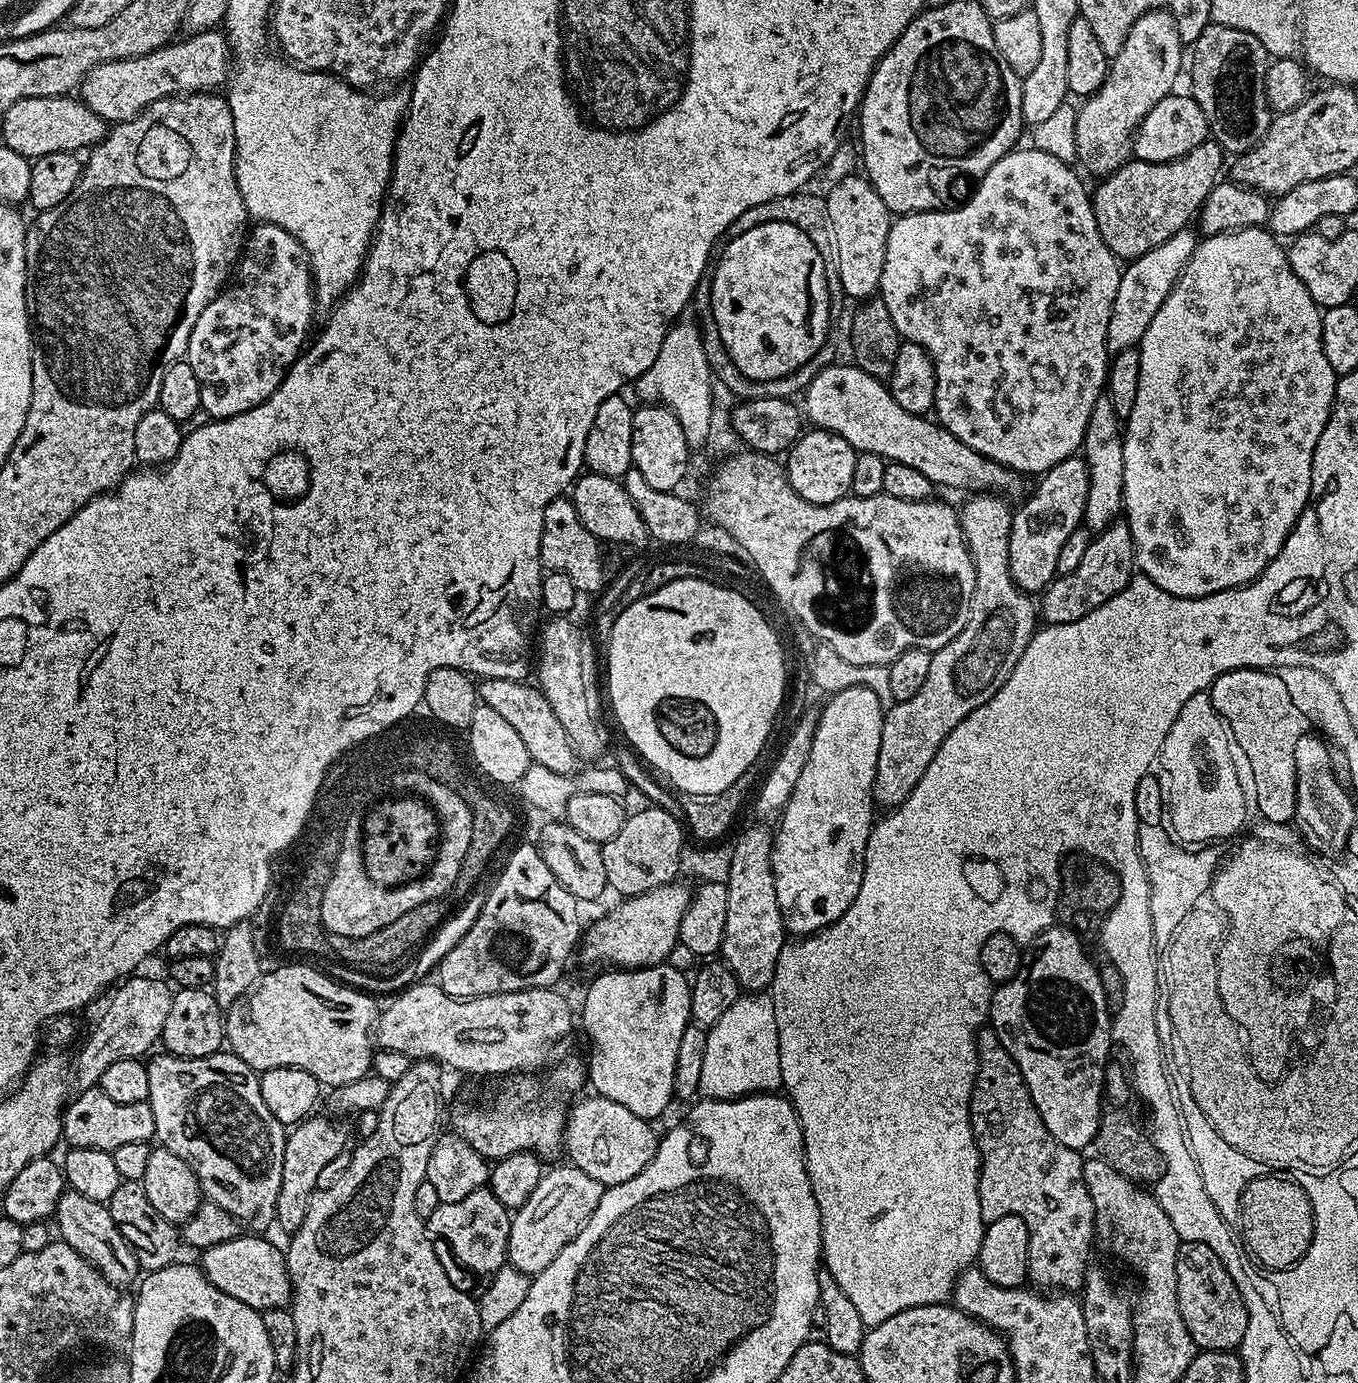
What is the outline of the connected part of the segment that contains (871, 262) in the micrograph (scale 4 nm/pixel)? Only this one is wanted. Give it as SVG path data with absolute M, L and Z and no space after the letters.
M853 174L827 189L830 226L834 230L839 253L839 273L845 297L863 302L877 295L882 278L882 262L886 262L886 238L894 219L886 202L878 198L878 190L863 175Z

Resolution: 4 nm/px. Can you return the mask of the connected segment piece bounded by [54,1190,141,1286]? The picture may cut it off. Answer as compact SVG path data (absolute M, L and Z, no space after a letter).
M65 1190L58 1198L55 1220L54 1228L59 1239L78 1254L82 1254L82 1258L86 1258L90 1266L97 1268L102 1278L106 1278L106 1282L125 1286L124 1284L130 1283L132 1279L137 1279L136 1272L141 1271L140 1263L136 1260L134 1250L126 1242L126 1238L122 1238L118 1226L114 1226L114 1218L110 1218L107 1204L94 1202L94 1198L86 1198L86 1194Z

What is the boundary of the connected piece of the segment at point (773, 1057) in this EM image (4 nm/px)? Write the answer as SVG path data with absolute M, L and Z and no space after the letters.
M767 991L742 994L734 1002L734 1006L730 1006L730 1010L726 1010L726 1014L722 1014L722 1018L718 1018L716 1025L713 1028L707 1029L707 1033L706 1055L702 1061L702 1082L700 1083L700 1092L707 1099L737 1100L739 1096L750 1096L754 1092L776 1092L781 1087L782 1074L780 1073L780 1059L778 1058L778 1022L774 1018L774 1002Z

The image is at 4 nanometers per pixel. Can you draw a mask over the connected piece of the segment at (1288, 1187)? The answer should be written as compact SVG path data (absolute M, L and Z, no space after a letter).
M1261 1174L1240 1195L1239 1235L1245 1249L1267 1270L1289 1268L1306 1254L1316 1229L1316 1219L1306 1190L1284 1174Z

